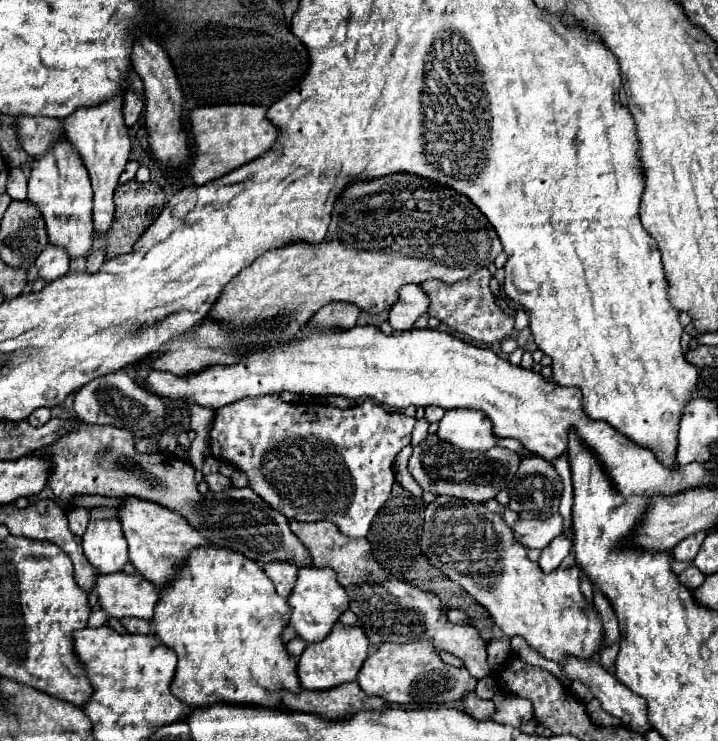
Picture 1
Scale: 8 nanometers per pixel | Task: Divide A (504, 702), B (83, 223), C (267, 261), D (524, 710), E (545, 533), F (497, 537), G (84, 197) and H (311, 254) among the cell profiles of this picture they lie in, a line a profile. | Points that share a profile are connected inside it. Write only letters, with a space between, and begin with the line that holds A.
A D
B G
C H
E
F

